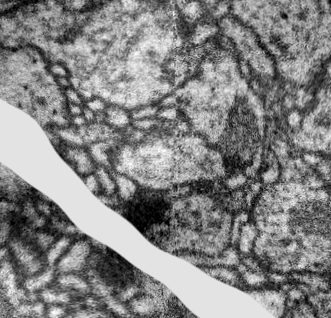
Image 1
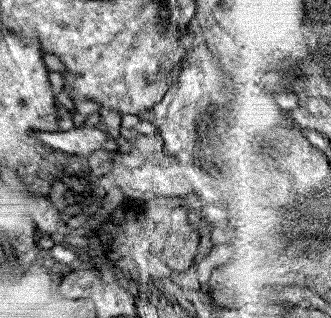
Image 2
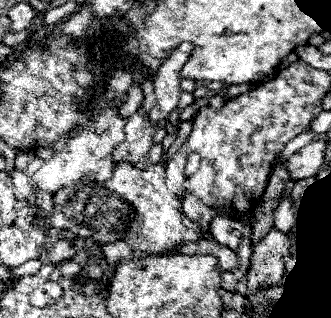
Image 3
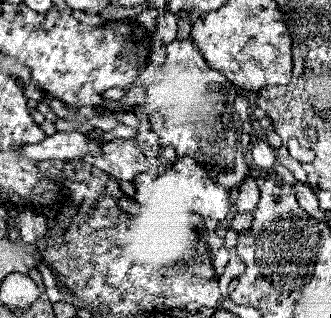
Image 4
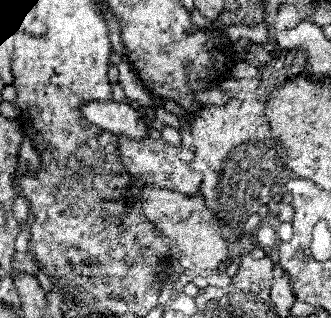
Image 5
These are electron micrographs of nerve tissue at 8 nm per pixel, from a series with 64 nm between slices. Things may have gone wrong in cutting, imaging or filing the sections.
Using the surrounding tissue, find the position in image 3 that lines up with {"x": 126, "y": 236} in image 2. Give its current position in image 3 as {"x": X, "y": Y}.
{"x": 55, "y": 74}

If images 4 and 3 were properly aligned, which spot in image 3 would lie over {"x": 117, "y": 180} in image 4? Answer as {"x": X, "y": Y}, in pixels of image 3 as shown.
{"x": 125, "y": 111}

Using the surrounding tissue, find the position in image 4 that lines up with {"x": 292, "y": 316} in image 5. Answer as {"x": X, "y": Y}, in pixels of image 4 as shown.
{"x": 328, "y": 211}

